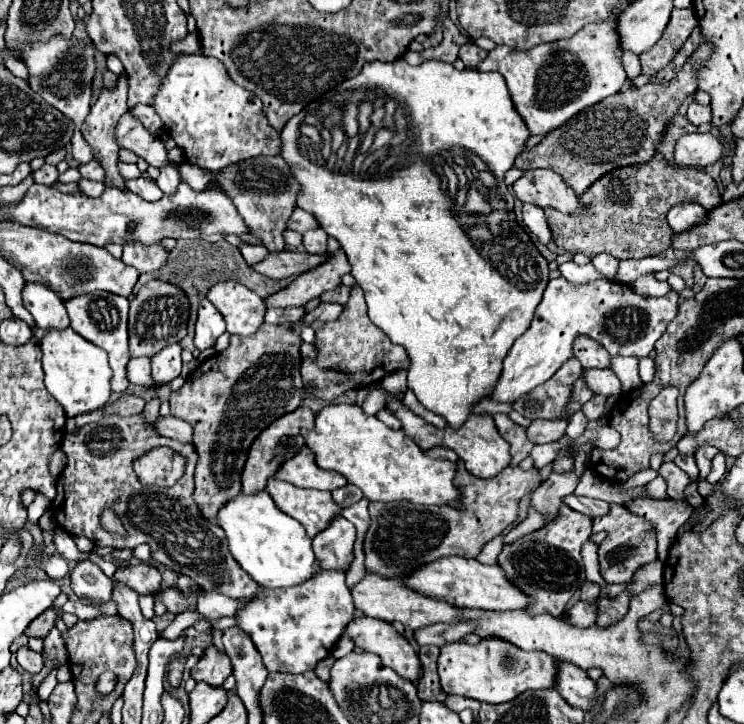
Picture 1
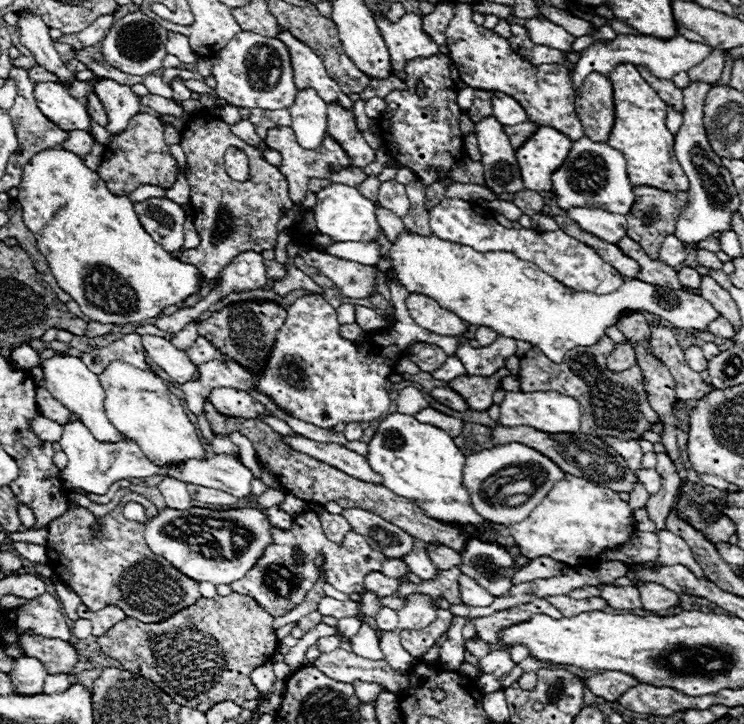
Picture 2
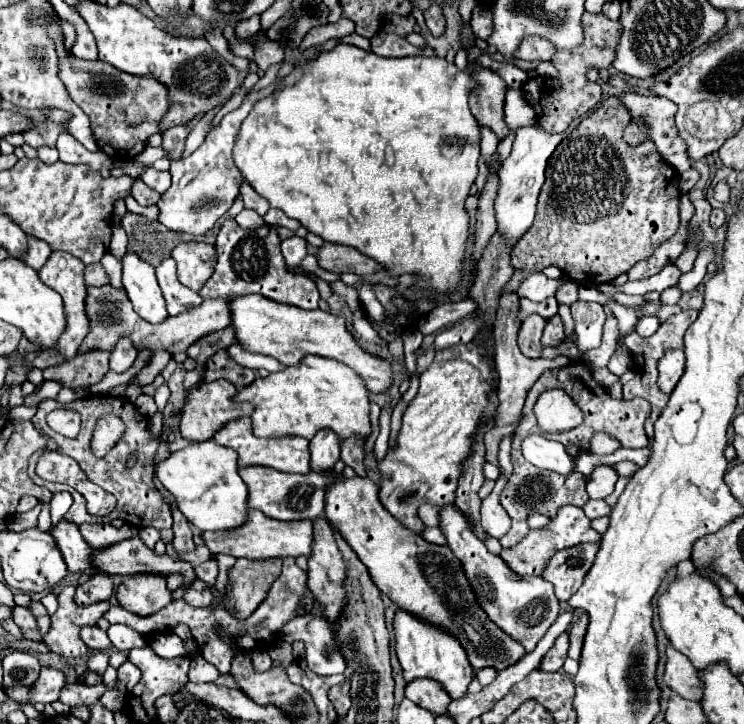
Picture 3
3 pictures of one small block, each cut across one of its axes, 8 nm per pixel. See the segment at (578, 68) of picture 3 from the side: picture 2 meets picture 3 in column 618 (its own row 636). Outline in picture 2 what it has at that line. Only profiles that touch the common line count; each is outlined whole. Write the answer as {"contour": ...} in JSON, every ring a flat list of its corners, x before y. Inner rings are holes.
{"contour":[[24,634,22,648,28,656,40,658,48,674,72,674,74,664,78,662,76,650,62,640,46,640,40,636]]}

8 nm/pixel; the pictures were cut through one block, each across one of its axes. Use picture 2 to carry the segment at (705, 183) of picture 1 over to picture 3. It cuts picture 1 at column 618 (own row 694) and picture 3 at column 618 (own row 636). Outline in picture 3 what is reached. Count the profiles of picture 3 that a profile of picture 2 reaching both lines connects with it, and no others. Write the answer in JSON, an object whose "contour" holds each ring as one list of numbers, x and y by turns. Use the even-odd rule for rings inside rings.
{"contour":[[612,96,562,140,546,168,546,184,540,192,536,220,514,246,514,268,542,272,546,266,558,266,572,282,580,286,598,286,626,274,634,264,650,258,662,242,674,236,680,224,678,172,662,160,654,142,640,144,638,148,626,148,626,144,622,144,622,132,630,120,630,110]]}

